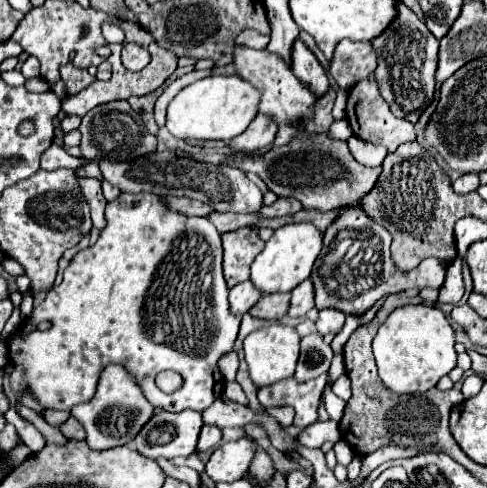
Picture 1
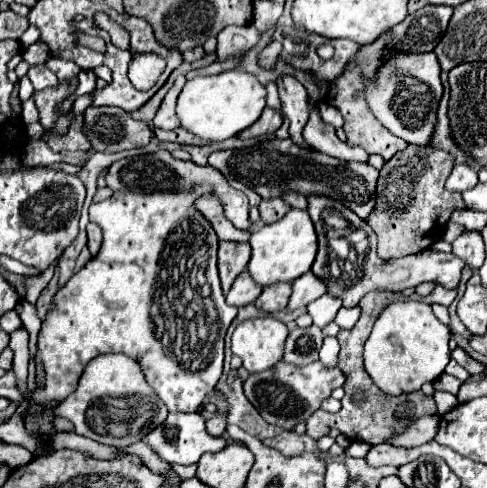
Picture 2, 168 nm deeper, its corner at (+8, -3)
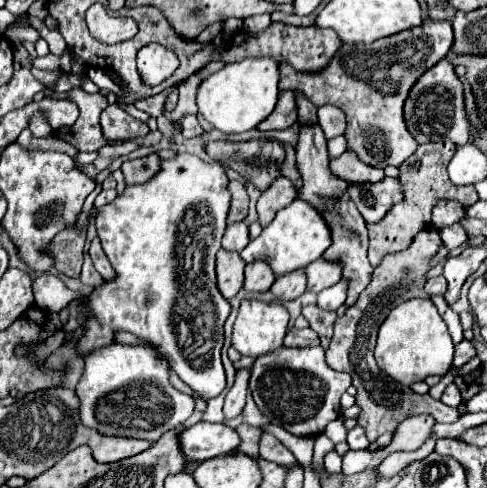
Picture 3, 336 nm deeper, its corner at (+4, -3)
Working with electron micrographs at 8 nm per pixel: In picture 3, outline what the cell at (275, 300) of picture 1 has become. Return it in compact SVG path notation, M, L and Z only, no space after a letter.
M296 270L296 272L290 272L290 274L278 276L276 282L270 288L270 292L278 300L294 300L304 290L306 290L306 274L304 274L304 270Z

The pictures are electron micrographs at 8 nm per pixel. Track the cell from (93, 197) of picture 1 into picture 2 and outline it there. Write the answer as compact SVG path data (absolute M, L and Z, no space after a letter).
M88 224L88 250L90 250L90 254L92 256L96 256L98 254L98 250L100 250L100 244L102 244L102 232L100 232L100 228L96 226L96 224Z

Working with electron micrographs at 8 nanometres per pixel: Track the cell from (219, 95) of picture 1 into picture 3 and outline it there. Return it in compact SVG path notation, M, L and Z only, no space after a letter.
M244 58L242 62L226 64L198 86L198 114L224 134L248 132L274 110L278 100L278 80L278 62L272 58Z

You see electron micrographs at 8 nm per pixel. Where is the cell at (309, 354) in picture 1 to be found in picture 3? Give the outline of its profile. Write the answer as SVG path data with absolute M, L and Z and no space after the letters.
M290 328L286 338L284 338L284 346L288 348L312 348L312 346L320 346L320 336L312 330L312 328Z

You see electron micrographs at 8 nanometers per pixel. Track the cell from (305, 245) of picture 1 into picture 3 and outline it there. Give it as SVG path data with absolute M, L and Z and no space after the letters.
M298 198L288 208L280 210L276 218L262 230L262 234L250 240L250 244L240 252L240 256L246 262L256 262L260 258L266 258L272 272L280 276L280 274L288 274L294 270L302 270L310 262L318 260L324 254L324 250L330 246L330 242L332 242L330 230L324 224L322 216L312 206L308 206L304 200Z

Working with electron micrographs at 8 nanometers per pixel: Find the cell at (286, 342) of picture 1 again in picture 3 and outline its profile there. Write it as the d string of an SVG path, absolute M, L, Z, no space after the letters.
M244 300L234 322L232 346L250 358L264 356L284 346L288 332L288 312L280 304Z

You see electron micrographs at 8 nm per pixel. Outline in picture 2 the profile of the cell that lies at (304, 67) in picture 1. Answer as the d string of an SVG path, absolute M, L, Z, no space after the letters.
M312 104L312 116L304 128L304 140L318 152L324 152L328 156L334 156L338 160L346 162L368 162L368 152L362 146L348 146L346 142L340 142L334 128L330 124L324 124L318 116L316 104Z

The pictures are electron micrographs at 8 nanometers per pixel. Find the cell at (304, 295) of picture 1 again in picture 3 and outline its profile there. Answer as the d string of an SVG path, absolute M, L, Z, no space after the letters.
M324 258L308 264L306 268L306 276L308 276L308 292L322 292L324 288L334 286L340 278L342 278L342 266L336 262L328 262Z

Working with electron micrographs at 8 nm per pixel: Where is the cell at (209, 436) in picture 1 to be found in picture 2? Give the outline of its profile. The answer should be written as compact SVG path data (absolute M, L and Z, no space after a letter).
M216 412L216 416L206 422L206 428L212 436L222 436L226 430L226 412Z

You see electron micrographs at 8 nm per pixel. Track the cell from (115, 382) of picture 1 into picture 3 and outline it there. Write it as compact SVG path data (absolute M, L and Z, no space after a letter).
M112 344L90 354L76 386L76 396L80 398L80 422L102 436L142 438L154 442L164 432L182 428L194 412L194 400L170 386L168 362L160 360L156 350L144 346Z

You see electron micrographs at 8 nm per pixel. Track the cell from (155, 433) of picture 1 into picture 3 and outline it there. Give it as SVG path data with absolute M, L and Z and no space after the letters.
M204 420L190 428L182 428L178 438L180 452L186 462L204 462L206 458L228 454L240 444L236 430L228 428L226 424L212 424Z

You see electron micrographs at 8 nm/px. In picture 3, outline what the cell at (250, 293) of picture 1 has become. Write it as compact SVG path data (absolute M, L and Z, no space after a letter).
M254 262L246 266L246 278L244 278L244 290L246 292L266 292L274 284L276 276L268 268L266 262Z

